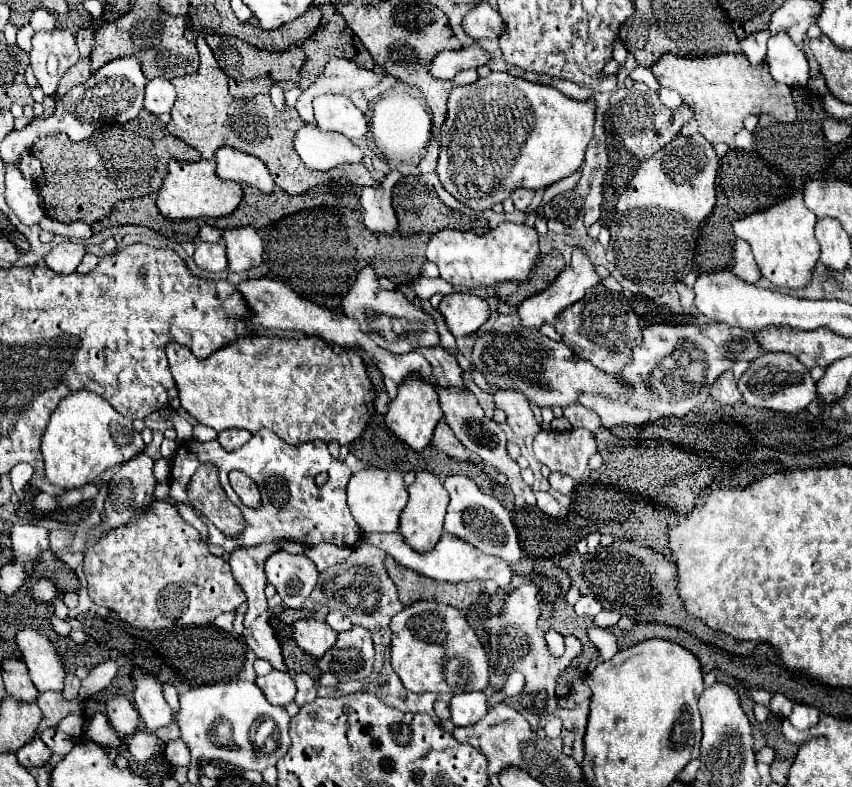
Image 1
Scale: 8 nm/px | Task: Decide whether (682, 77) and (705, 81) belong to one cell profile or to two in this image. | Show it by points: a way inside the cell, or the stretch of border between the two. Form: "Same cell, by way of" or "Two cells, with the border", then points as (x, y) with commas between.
Same cell, by way of (693, 82)

